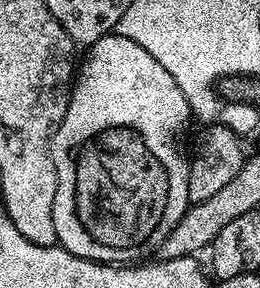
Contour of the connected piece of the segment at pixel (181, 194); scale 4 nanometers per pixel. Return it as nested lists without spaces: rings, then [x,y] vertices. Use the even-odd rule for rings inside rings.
[[[118,33],[102,35],[98,41],[86,48],[87,56],[82,56],[77,67],[77,74],[73,79],[71,99],[67,102],[67,112],[63,124],[55,131],[51,139],[51,160],[57,169],[57,197],[53,201],[53,225],[58,246],[64,247],[69,253],[77,257],[92,259],[98,263],[114,263],[116,265],[135,265],[146,260],[150,253],[158,252],[159,246],[169,237],[169,233],[181,221],[190,204],[188,192],[188,156],[179,152],[179,135],[187,127],[187,118],[191,115],[192,104],[187,94],[173,81],[169,69],[161,65],[155,57],[145,53],[141,45],[129,41]]]

